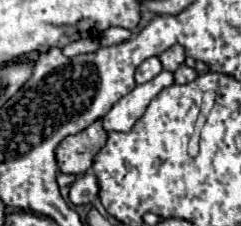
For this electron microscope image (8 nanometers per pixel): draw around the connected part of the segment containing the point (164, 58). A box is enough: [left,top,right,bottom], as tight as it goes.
[159,45,185,73]

